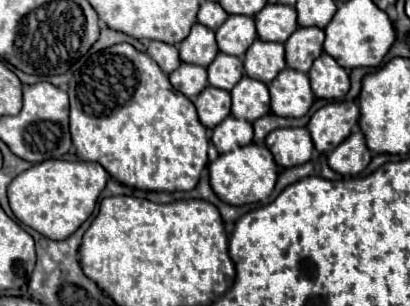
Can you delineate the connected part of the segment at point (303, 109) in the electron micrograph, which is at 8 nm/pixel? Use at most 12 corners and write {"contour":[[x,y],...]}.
{"contour":[[286,67],[268,85],[278,117],[304,117],[314,103],[306,73]]}

